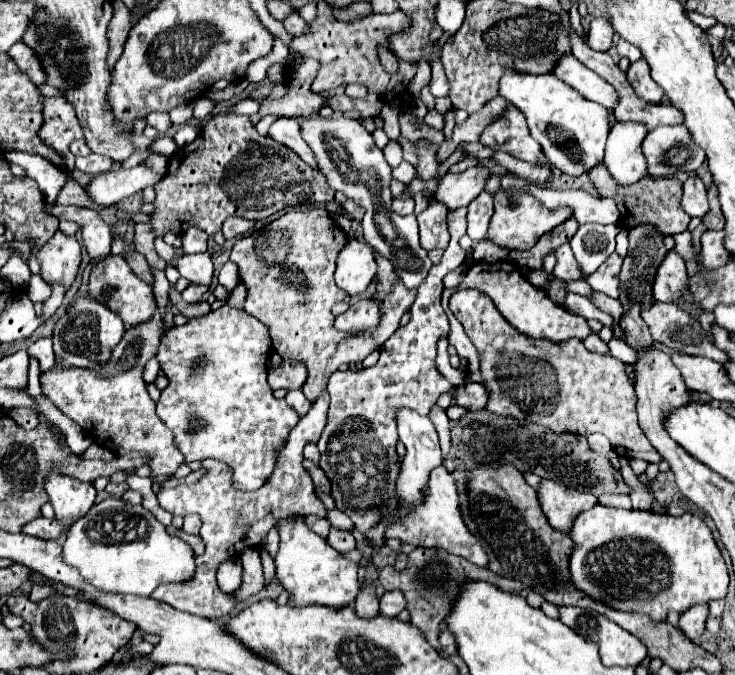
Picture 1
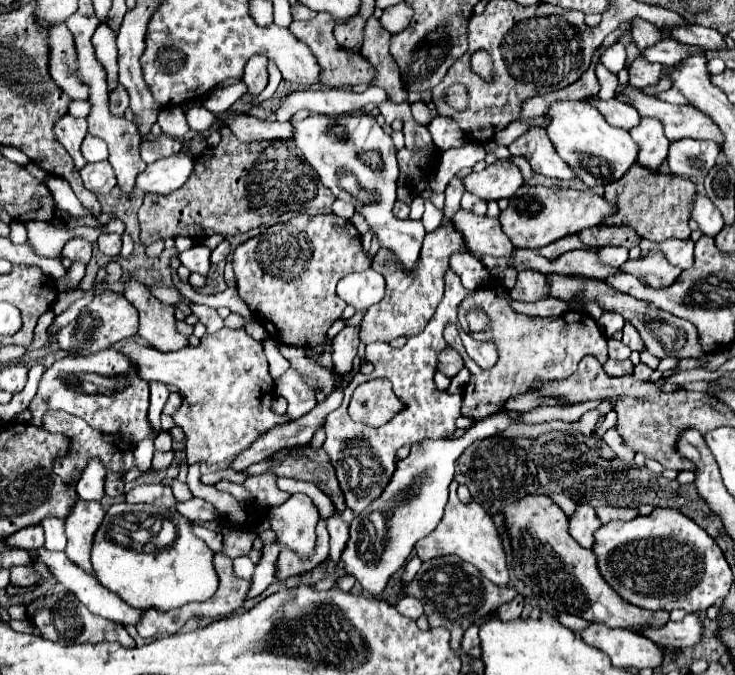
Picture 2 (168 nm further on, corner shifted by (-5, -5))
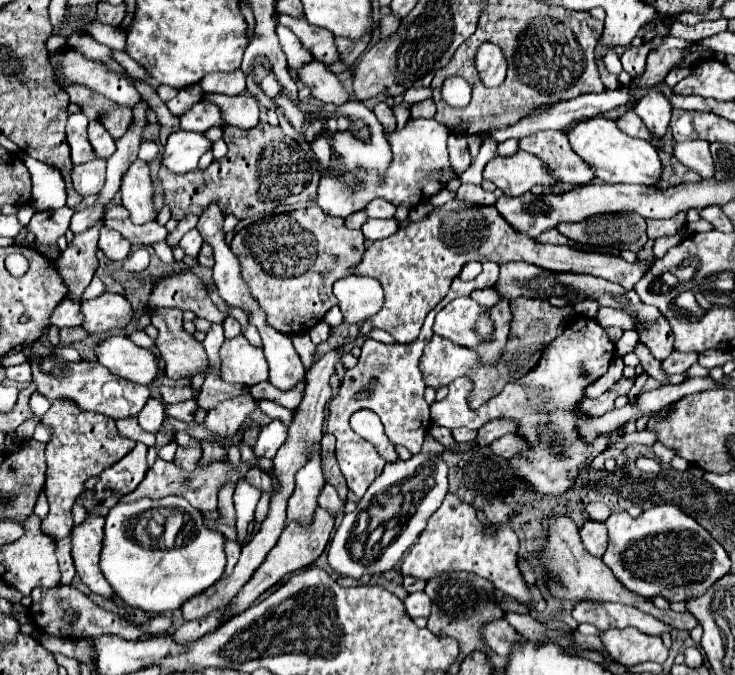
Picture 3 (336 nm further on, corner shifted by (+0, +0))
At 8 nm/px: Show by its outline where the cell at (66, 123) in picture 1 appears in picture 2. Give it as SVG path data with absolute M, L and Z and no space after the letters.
M62 115L56 125L54 125L54 137L64 145L64 149L70 153L74 159L76 169L82 169L86 165L86 159L80 153L80 143L86 137L86 119L72 117L72 115Z

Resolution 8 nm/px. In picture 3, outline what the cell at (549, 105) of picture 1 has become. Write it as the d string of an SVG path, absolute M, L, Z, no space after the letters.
M595 116L587 122L579 122L567 132L567 138L573 150L593 168L595 176L607 184L655 186L661 182L663 164L659 160L657 148L647 140L627 136L611 120Z

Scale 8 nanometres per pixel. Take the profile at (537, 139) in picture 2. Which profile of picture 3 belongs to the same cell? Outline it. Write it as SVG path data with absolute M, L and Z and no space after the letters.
M545 130L521 138L521 150L545 160L551 166L551 172L561 182L581 186L593 180L593 170L589 168L589 164L585 164L585 160L581 160L573 152L567 136L559 130Z

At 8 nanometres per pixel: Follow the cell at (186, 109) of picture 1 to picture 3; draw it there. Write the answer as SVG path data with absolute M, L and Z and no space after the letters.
M199 100L181 116L181 128L193 132L207 132L211 126L223 126L223 124L225 122L221 118L221 110L207 100Z

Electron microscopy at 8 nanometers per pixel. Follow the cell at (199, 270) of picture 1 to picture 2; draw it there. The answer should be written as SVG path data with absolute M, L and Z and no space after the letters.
M194 245L192 249L178 255L180 263L188 267L194 273L200 273L202 277L208 277L210 271L210 249L204 245Z

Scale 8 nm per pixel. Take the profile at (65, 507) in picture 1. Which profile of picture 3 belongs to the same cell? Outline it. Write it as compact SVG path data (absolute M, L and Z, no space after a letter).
M89 516L81 526L73 528L71 540L73 540L75 568L77 568L77 574L81 576L83 584L87 584L93 594L109 598L115 592L99 568L103 524L105 524L105 520L101 516Z

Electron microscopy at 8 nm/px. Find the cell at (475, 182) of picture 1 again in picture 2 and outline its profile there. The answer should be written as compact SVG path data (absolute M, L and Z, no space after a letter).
M498 159L480 173L470 173L462 179L464 189L484 201L498 201L512 197L522 185L522 173L508 159Z

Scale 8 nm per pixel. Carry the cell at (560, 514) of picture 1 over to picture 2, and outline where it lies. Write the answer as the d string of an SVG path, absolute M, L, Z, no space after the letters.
M578 503L578 509L568 517L568 529L574 541L578 541L582 547L590 549L594 545L594 531L602 525L594 507L588 503Z

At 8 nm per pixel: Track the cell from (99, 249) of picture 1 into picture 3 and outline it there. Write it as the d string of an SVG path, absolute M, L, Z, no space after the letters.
M103 226L101 236L99 236L99 248L109 260L125 260L131 252L131 242L123 238L121 232Z

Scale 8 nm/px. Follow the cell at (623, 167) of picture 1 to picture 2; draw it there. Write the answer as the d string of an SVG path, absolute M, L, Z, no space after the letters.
M640 119L640 125L630 129L630 137L638 145L638 165L658 169L668 155L670 141L664 137L662 123L656 119Z

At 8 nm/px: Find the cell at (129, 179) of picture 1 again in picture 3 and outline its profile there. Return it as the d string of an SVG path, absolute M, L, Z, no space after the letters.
M177 130L169 136L161 164L175 174L183 174L197 168L199 158L211 150L211 140L199 132Z

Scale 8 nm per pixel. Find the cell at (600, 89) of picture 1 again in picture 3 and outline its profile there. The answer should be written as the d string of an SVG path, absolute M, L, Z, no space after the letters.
M633 110L627 112L627 114L623 114L619 120L615 120L615 124L617 124L625 134L635 136L635 138L643 138L643 140L649 140L649 142L653 142L659 150L663 148L663 140L657 138L657 136L653 136L653 134L645 128L643 120L641 120Z

